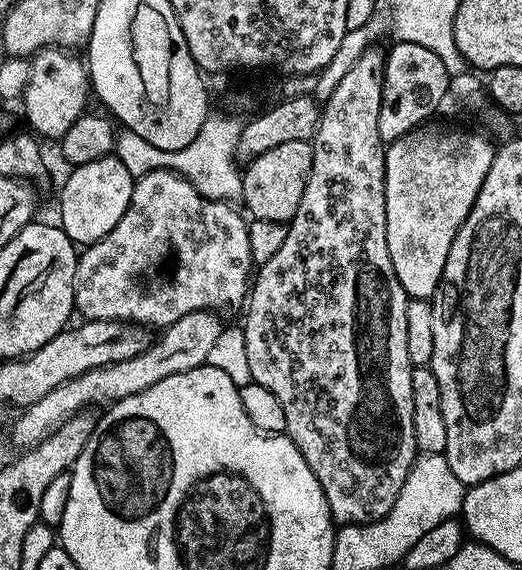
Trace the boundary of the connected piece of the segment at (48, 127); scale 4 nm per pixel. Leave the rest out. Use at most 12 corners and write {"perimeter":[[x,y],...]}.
{"perimeter":[[63,47],[30,62],[33,134],[58,139],[85,112],[85,62]]}

